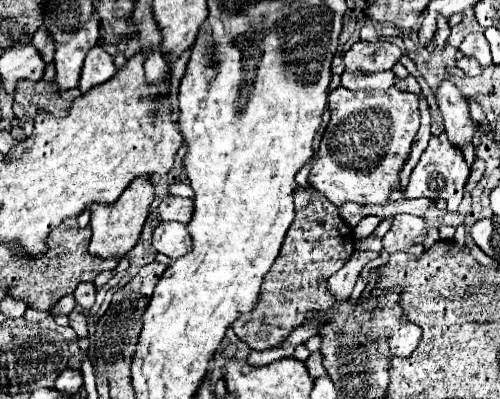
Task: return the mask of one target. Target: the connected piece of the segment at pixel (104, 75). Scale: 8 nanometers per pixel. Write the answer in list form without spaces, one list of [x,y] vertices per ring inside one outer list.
[[[94,46],[84,60],[84,68],[82,68],[78,88],[84,94],[90,88],[110,80],[114,74],[116,74],[116,66],[112,62],[112,56],[102,46]]]

